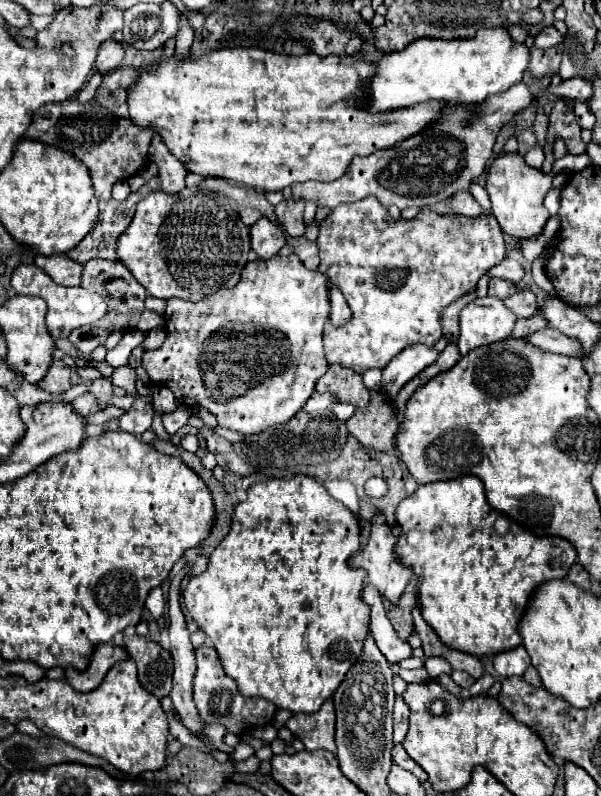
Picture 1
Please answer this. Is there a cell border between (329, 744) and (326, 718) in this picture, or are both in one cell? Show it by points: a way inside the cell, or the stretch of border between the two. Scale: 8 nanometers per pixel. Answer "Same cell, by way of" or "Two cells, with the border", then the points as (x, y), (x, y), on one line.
Same cell, by way of (323, 729)

